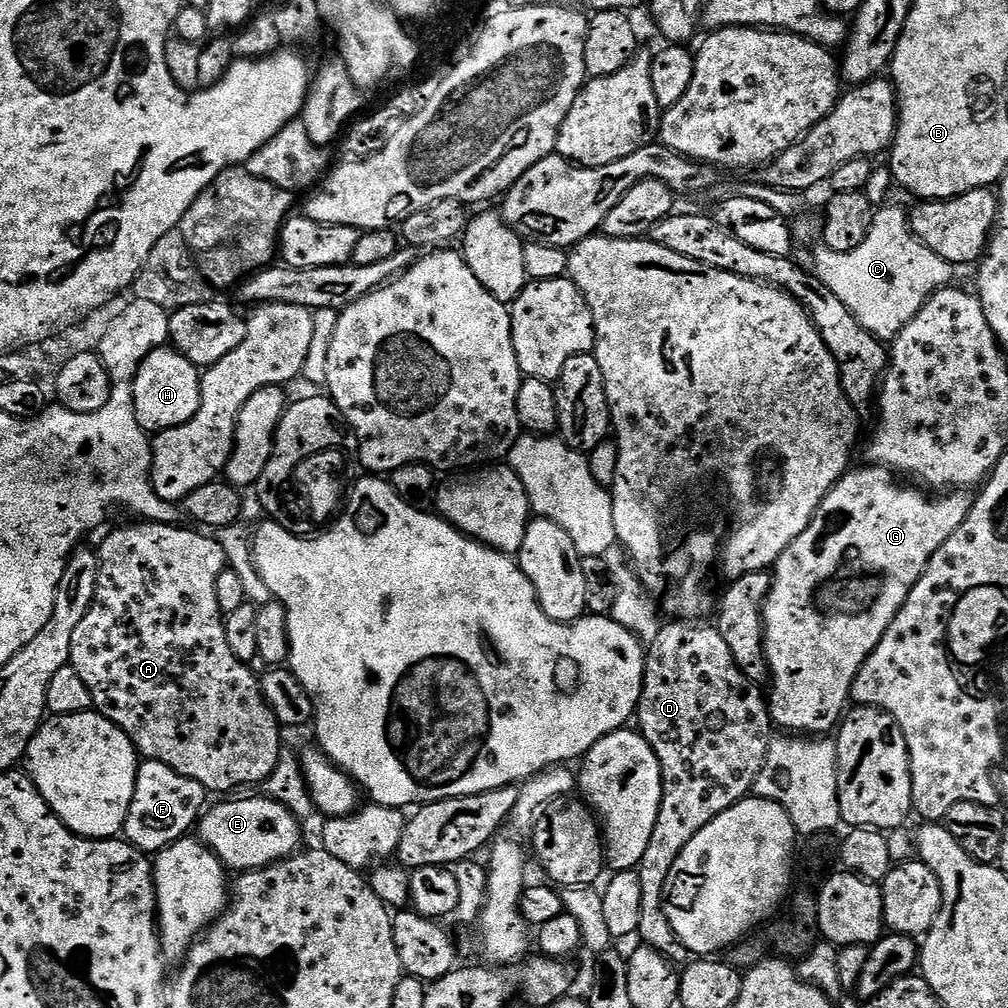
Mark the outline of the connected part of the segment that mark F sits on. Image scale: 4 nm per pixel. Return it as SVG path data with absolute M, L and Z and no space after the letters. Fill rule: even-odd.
M144 760L136 770L134 798L126 814L123 839L140 852L155 854L175 840L185 839L188 832L197 827L198 821L209 803L210 793L204 785L188 776L178 774L170 766L157 760ZM205 803L205 804L204 804Z

